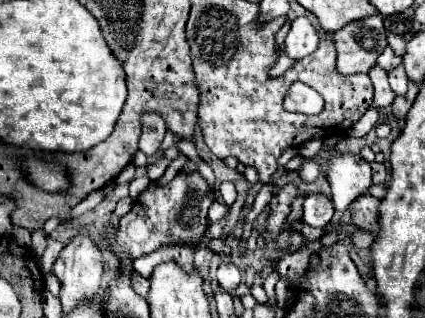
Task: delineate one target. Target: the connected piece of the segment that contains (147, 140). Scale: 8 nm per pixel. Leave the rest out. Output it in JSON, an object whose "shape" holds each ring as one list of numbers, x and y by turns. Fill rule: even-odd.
{"shape":[[144,111,144,115,140,117,140,123,142,123,140,151,144,151,146,155,154,155,164,139,166,123,160,115,156,115,156,111]]}

